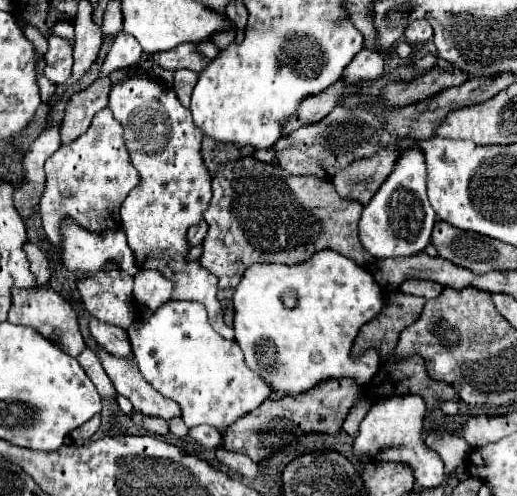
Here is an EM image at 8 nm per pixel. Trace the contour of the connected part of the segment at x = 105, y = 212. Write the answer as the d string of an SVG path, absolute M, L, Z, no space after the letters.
M110 108L100 110L90 128L72 144L64 144L60 146L58 152L54 152L46 164L46 188L40 200L40 218L42 218L42 226L44 232L48 236L48 240L52 244L60 242L60 218L62 216L72 216L78 224L82 224L86 230L92 232L100 232L106 228L118 228L120 226L120 204L124 202L124 198L128 196L128 192L140 182L138 170L130 164L124 140L122 140L122 126L114 120Z

